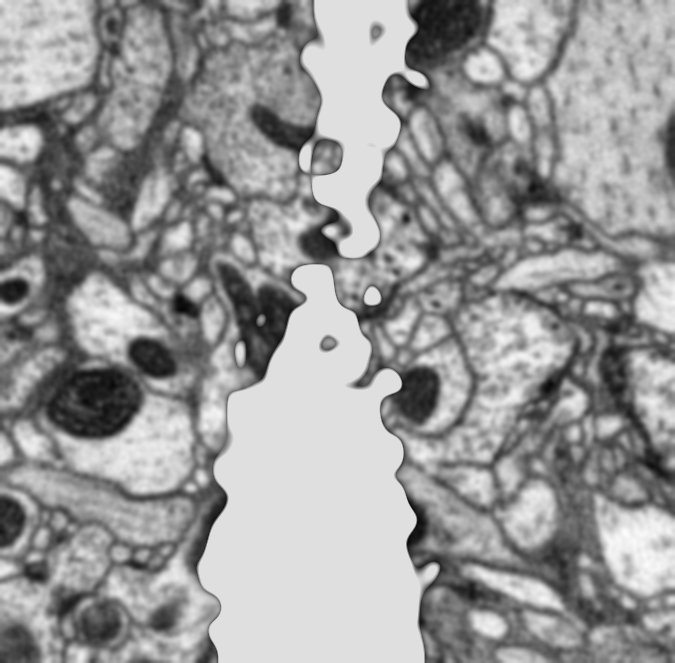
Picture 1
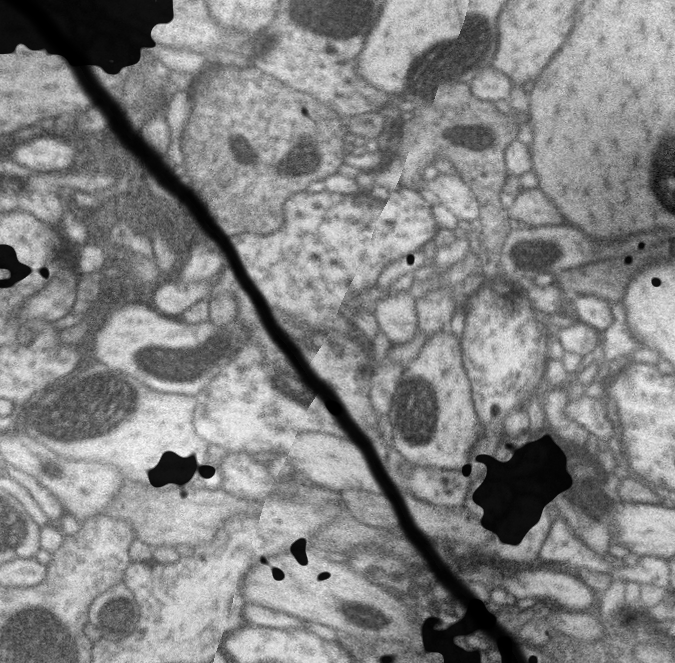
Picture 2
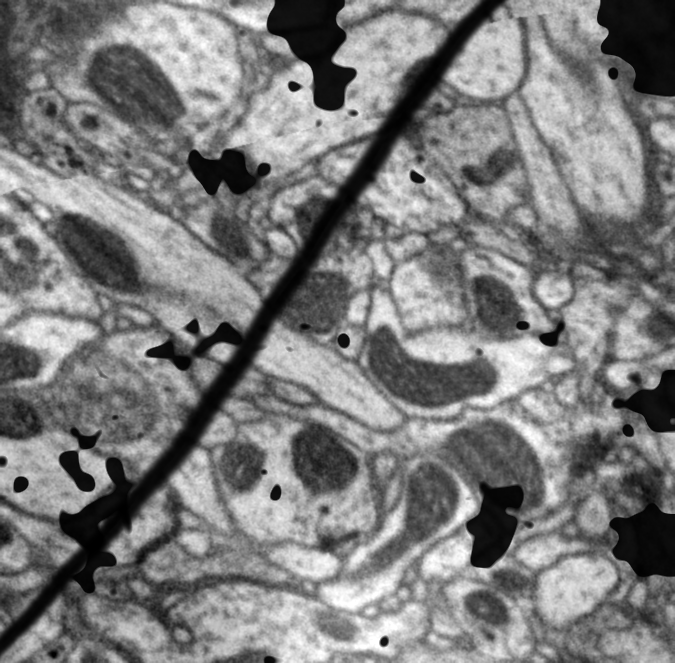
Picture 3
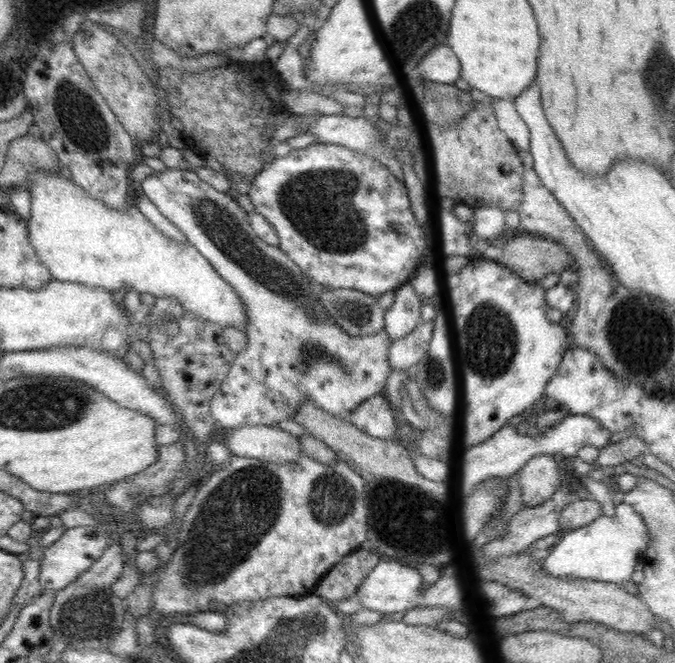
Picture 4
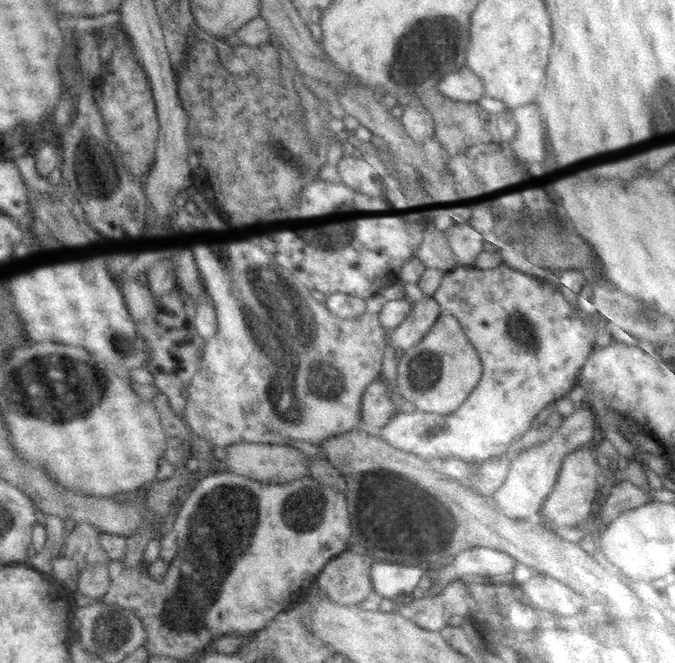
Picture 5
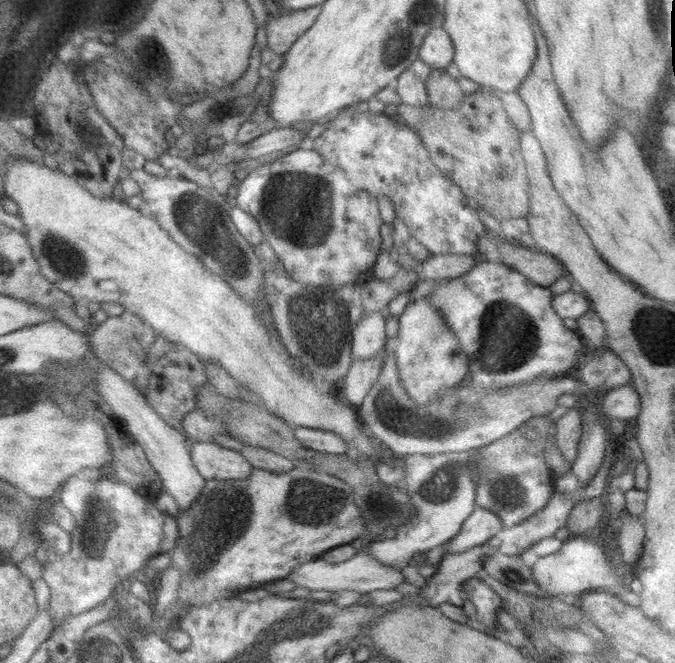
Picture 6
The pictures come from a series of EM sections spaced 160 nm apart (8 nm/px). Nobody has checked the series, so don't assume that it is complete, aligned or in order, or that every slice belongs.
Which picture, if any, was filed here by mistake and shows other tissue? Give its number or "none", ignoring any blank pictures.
none

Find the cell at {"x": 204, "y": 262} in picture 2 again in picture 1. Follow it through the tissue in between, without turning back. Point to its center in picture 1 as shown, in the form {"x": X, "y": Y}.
{"x": 178, "y": 270}

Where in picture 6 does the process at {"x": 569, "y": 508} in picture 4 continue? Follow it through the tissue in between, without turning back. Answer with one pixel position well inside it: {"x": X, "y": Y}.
{"x": 582, "y": 517}

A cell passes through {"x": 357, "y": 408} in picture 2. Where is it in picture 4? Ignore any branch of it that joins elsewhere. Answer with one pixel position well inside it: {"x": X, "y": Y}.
{"x": 296, "y": 350}

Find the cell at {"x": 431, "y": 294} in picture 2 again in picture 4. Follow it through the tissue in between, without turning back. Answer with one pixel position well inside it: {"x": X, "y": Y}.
{"x": 404, "y": 353}

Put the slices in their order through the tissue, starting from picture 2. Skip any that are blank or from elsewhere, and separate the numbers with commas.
2, 1, 5, 4, 6, 3

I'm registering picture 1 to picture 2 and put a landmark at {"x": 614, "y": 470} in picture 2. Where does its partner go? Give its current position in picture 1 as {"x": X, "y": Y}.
{"x": 624, "y": 463}

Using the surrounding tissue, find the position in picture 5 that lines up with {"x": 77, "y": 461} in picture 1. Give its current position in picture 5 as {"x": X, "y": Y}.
{"x": 61, "y": 446}

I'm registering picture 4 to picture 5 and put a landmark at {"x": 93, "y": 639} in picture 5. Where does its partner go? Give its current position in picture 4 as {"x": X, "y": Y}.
{"x": 72, "y": 607}

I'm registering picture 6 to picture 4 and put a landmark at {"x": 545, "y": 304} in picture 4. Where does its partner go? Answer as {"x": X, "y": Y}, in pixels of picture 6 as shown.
{"x": 562, "y": 312}

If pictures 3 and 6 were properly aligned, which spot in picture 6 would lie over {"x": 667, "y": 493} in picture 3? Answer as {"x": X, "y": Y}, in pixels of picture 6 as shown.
{"x": 650, "y": 503}

